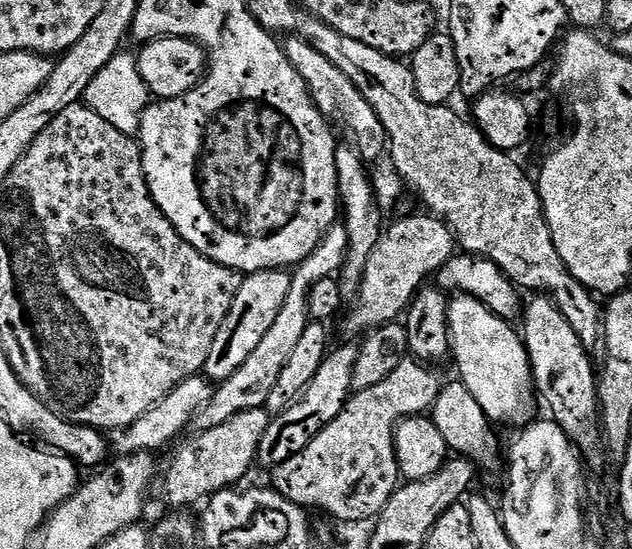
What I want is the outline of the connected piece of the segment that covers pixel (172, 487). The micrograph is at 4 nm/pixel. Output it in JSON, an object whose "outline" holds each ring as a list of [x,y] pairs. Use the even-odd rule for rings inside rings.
{"outline":[[[264,407],[235,413],[231,421],[223,421],[215,429],[197,431],[194,439],[186,438],[181,448],[169,459],[169,468],[164,468],[165,499],[173,509],[189,509],[204,504],[210,497],[238,486],[237,483],[257,463],[259,441],[267,433],[270,414]]]}

